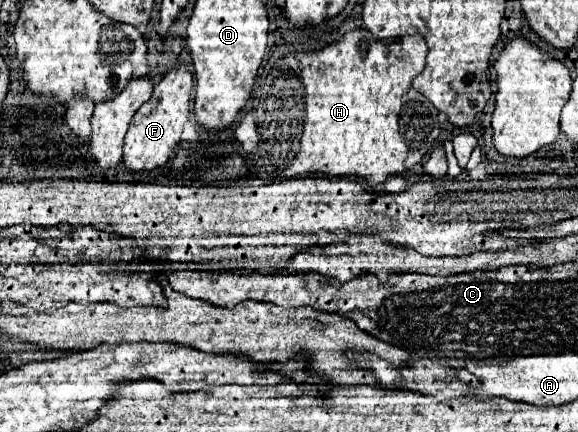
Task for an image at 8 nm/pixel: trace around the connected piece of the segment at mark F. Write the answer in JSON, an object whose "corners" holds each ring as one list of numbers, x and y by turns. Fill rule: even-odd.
{"corners":[[185,66,163,76,163,80,155,86,153,96,145,102,139,112,133,116,129,132,125,136,123,146,123,164,129,172,151,172,163,168,169,158,173,158,175,150,181,144,181,132,185,122,189,120,189,100,193,90,193,76]]}

